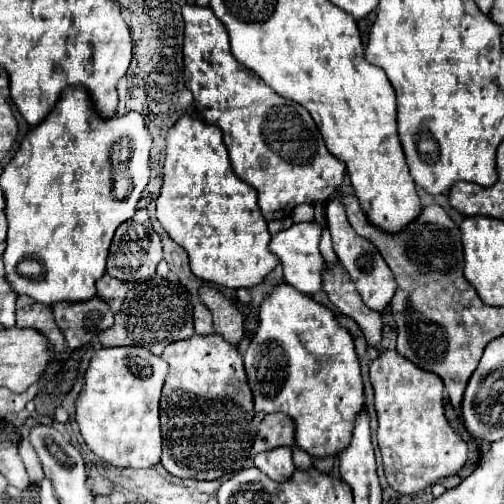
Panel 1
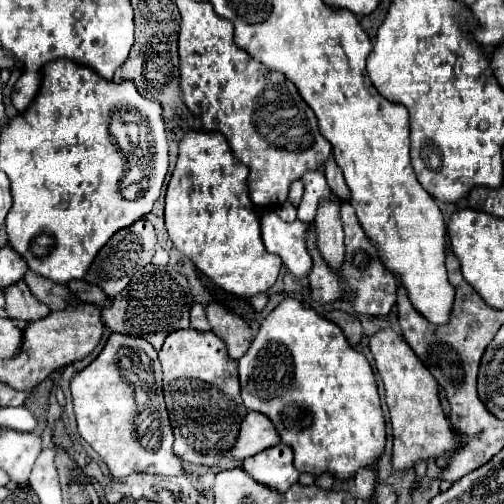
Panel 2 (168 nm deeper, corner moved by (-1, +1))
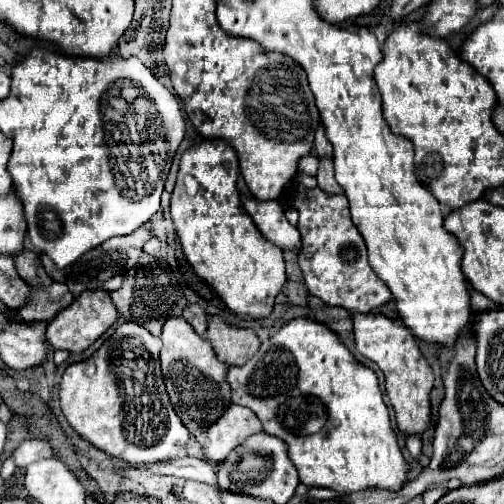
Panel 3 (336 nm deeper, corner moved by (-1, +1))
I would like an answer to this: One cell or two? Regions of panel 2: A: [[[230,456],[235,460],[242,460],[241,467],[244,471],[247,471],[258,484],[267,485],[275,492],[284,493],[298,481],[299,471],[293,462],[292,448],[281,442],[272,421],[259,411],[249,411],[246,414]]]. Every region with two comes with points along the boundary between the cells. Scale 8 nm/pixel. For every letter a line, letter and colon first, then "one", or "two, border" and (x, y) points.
A: two, border (280, 442), (278, 441), (242, 460)

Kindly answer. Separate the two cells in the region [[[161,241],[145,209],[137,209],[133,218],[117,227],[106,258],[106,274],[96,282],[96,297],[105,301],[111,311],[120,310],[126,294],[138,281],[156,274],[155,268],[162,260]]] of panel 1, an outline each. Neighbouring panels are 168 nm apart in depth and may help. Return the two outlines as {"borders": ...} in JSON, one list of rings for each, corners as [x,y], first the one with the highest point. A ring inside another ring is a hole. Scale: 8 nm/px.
{"borders":[[[[137,209],[133,218],[117,227],[106,258],[106,274],[117,281],[138,283],[156,274],[155,268],[162,260],[160,235],[155,232],[145,209]]],[[[103,274],[96,282],[96,297],[106,302],[111,311],[117,313],[120,310],[123,299],[136,283],[117,281],[116,278]]]]}

